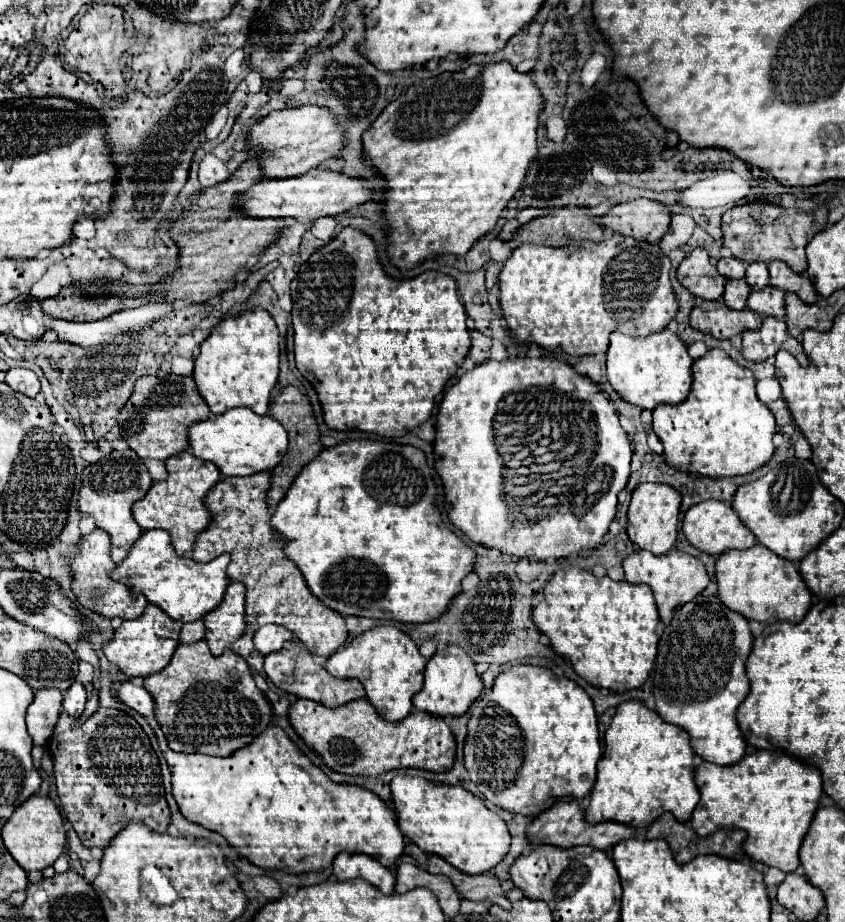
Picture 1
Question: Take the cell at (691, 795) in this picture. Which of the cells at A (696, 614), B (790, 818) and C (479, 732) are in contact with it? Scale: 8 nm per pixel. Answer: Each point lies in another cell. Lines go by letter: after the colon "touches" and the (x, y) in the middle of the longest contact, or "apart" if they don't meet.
A: touches (678, 727)
B: touches (698, 793)
C: touches (596, 772)

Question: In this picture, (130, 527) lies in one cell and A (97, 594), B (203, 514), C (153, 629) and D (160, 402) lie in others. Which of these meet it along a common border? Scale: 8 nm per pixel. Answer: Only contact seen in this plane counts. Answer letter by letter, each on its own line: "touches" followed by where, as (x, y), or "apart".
A: touches (110, 544)
B: touches (137, 501)
C: apart
D: touches (143, 462)

